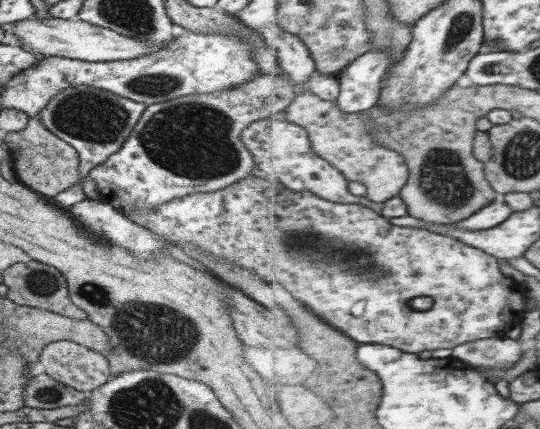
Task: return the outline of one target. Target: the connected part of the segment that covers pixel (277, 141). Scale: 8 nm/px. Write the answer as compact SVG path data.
M286 113L281 114L279 118L277 115L270 115L267 119L260 119L250 123L242 131L240 138L253 156L254 166L251 170L252 175L263 179L279 179L293 190L301 191L302 189L307 189L320 195L323 199L333 200L337 203L365 204L377 210L380 214L383 213L384 204L377 203L368 196L353 195L353 192L350 190L350 179L339 168L335 167L333 163L327 161L315 151L309 131L300 123L293 123L293 120L290 120Z

